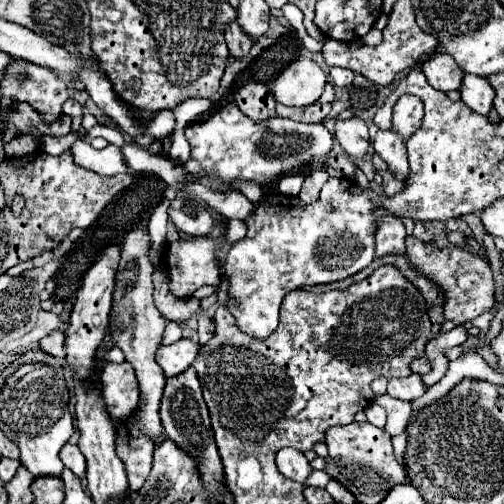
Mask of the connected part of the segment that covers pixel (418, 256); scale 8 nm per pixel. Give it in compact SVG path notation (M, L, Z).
M414 236L406 238L406 254L410 262L428 278L432 278L436 284L446 294L446 304L444 304L444 316L446 320L452 320L456 326L478 318L480 314L488 312L494 306L494 274L490 270L490 264L484 256L470 254L462 248L454 250L438 250L430 244L424 244L416 240Z

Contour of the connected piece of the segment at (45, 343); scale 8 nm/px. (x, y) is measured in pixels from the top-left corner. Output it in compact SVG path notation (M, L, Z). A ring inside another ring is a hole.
M54 332L40 340L40 348L56 358L64 358L64 332Z

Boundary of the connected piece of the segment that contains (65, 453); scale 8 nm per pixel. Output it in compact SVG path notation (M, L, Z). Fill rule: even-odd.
M66 444L66 446L62 448L62 452L60 452L60 458L62 458L62 462L64 462L66 468L70 468L76 476L84 478L84 472L86 472L86 460L84 460L82 452L78 450L78 446Z

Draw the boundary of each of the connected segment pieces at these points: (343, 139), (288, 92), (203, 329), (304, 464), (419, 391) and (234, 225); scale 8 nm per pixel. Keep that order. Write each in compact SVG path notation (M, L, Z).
M360 118L338 120L334 134L336 134L342 150L352 160L360 160L366 156L368 146L370 146L370 136L368 136L368 126Z
M298 58L286 66L274 80L274 98L284 106L308 106L314 104L326 84L322 68L308 58Z
M202 314L198 318L198 335L199 344L206 344L213 336L215 332L215 324L209 316Z
M282 448L276 454L276 466L286 478L300 484L306 484L308 476L312 474L312 466L306 460L306 456L294 448Z
M410 374L404 378L394 378L388 380L388 394L392 398L400 400L416 400L426 392L426 384L420 374Z
M228 220L228 230L222 242L238 242L246 236L246 224L244 220Z

